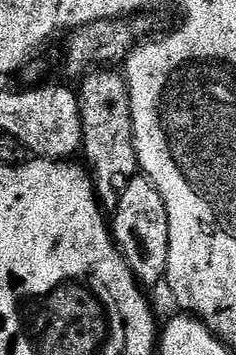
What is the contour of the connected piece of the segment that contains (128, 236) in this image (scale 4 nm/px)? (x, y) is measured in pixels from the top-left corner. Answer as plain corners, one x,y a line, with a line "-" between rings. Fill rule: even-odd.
138,175
128,184
115,206
114,236
137,280
145,286
165,280
170,255
170,215
159,189
147,176

